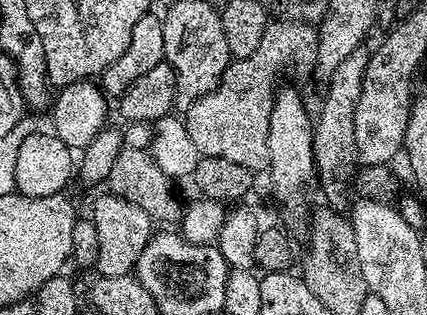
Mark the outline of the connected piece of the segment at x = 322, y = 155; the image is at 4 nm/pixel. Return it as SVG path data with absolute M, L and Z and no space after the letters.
M362 48L351 52L347 60L339 63L339 68L327 80L325 99L321 102L321 115L316 115L313 128L313 164L316 181L321 181L321 190L330 207L341 208L345 202L345 181L352 179L359 155L355 144L353 113L359 104L359 92L363 92L363 72L367 72L370 51Z

